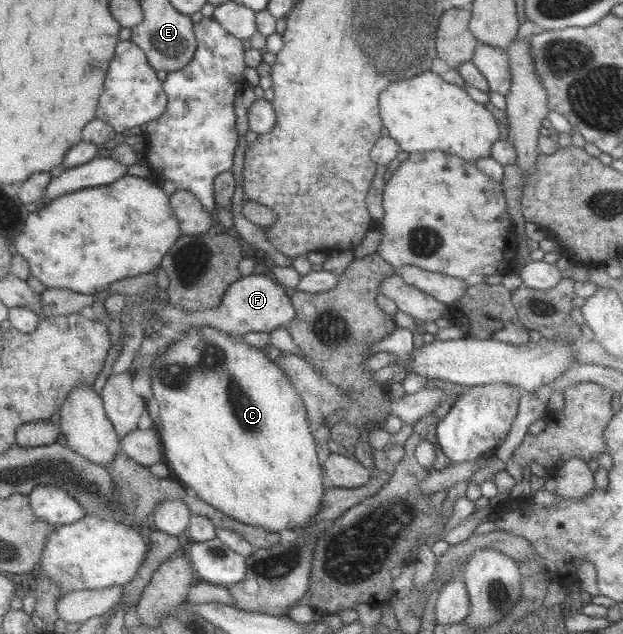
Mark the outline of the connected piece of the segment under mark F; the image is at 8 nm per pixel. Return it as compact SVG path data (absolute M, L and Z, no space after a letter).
M255 271L229 284L217 308L197 311L171 308L171 328L183 332L189 327L209 326L219 331L244 335L249 332L271 332L279 326L287 327L295 318L296 312L283 287L261 271Z

